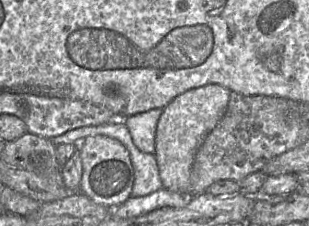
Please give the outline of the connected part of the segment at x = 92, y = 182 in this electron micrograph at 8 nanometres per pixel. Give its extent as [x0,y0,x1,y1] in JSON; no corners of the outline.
[79,134,135,210]

